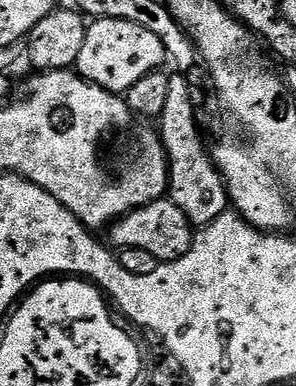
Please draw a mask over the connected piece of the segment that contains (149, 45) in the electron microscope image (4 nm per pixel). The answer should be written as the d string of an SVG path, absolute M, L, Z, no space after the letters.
M94 18L85 28L83 49L79 49L75 70L87 82L107 89L115 95L124 96L135 85L139 85L139 81L143 81L143 77L160 72L164 68L161 67L164 63L167 63L164 43L149 29L132 24L127 20Z

